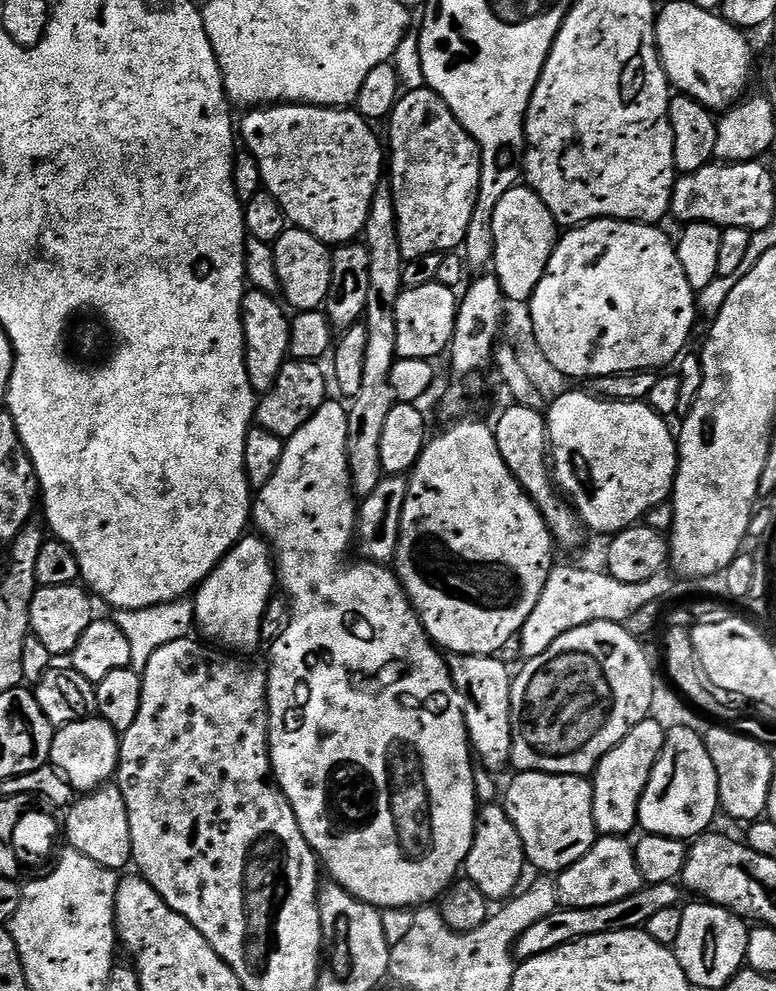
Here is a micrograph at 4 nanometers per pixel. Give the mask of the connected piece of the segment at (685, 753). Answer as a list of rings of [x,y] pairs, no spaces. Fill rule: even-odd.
[[[670,729],[666,732],[662,754],[650,774],[650,782],[646,782],[646,790],[640,799],[638,824],[649,836],[665,836],[675,840],[691,842],[697,836],[704,835],[713,827],[716,812],[721,811],[720,791],[718,790],[718,774],[714,770],[714,762],[710,758],[704,737],[694,729]]]

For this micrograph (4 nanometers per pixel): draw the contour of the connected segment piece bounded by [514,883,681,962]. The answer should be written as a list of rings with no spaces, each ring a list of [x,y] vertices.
[[[675,883],[649,884],[634,894],[630,894],[630,898],[610,902],[610,906],[590,906],[589,908],[565,908],[561,906],[556,909],[554,914],[549,914],[546,918],[541,918],[539,922],[534,922],[534,926],[530,926],[530,930],[526,930],[518,937],[514,949],[515,959],[523,962],[538,954],[546,954],[563,944],[569,944],[594,934],[621,932],[631,928],[643,929],[644,923],[654,914],[658,914],[658,910],[675,908],[681,903],[679,891],[681,892],[681,889]]]

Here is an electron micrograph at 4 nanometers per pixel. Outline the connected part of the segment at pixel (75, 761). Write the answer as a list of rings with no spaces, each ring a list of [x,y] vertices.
[[[99,718],[75,720],[53,731],[50,764],[63,772],[73,793],[87,794],[107,785],[120,766],[120,736]]]

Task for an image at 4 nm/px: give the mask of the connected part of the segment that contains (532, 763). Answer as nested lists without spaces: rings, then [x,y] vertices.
[[[596,620],[589,624],[578,626],[562,634],[556,641],[542,654],[532,659],[523,661],[524,669],[515,673],[512,682],[512,759],[511,767],[520,772],[549,772],[559,776],[588,776],[595,772],[600,759],[607,754],[611,748],[618,746],[626,734],[638,722],[649,719],[650,698],[655,688],[658,687],[658,680],[652,673],[652,664],[648,661],[648,652],[643,648],[641,641],[637,637],[628,633],[627,627],[623,623],[614,621]]]

